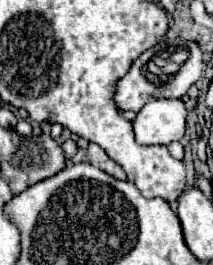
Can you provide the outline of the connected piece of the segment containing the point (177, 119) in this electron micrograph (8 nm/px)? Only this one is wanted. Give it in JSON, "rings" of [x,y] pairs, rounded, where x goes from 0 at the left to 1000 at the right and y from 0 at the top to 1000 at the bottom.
{"rings":[[[732,374],[667,404],[629,449],[657,547],[789,547],[845,532],[873,494],[873,404],[854,374]]]}

